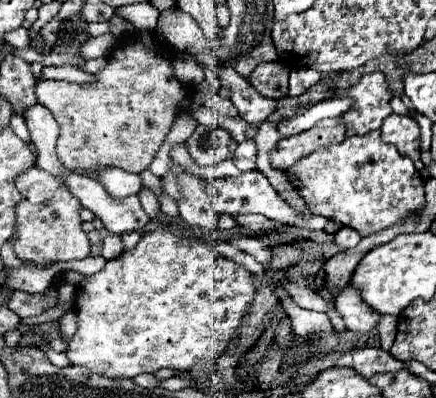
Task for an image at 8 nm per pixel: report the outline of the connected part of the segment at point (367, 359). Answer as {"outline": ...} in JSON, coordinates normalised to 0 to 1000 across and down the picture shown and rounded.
{"outline":[[[858,869],[794,879],[775,899],[775,920],[798,920],[798,925],[817,930],[821,945],[835,945],[839,955],[849,945],[858,945],[862,935],[908,935],[908,930],[931,925],[894,884],[885,884],[876,874],[858,874]]]}

